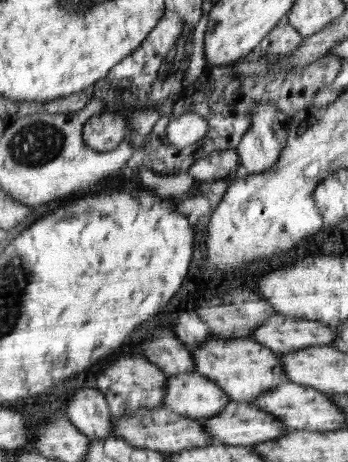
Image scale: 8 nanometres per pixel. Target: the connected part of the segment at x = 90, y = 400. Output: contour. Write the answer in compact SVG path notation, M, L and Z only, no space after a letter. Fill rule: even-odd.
M84 386L68 398L64 414L81 434L89 436L90 439L111 437L113 417L108 410L105 396L95 386Z

